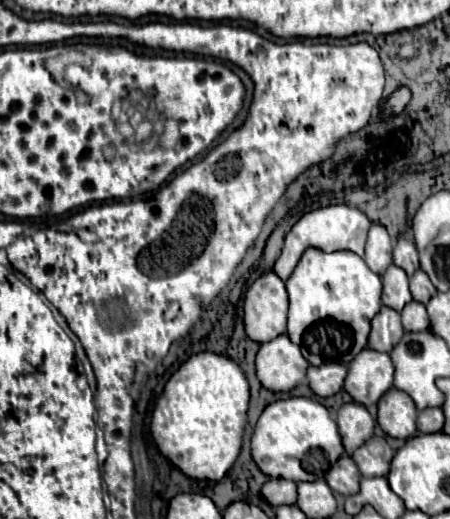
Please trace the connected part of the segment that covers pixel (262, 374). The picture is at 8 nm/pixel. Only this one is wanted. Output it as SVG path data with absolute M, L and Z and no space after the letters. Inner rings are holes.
M278 335L274 341L262 343L258 349L256 375L260 383L274 393L294 389L306 377L306 369L308 361L288 335Z

